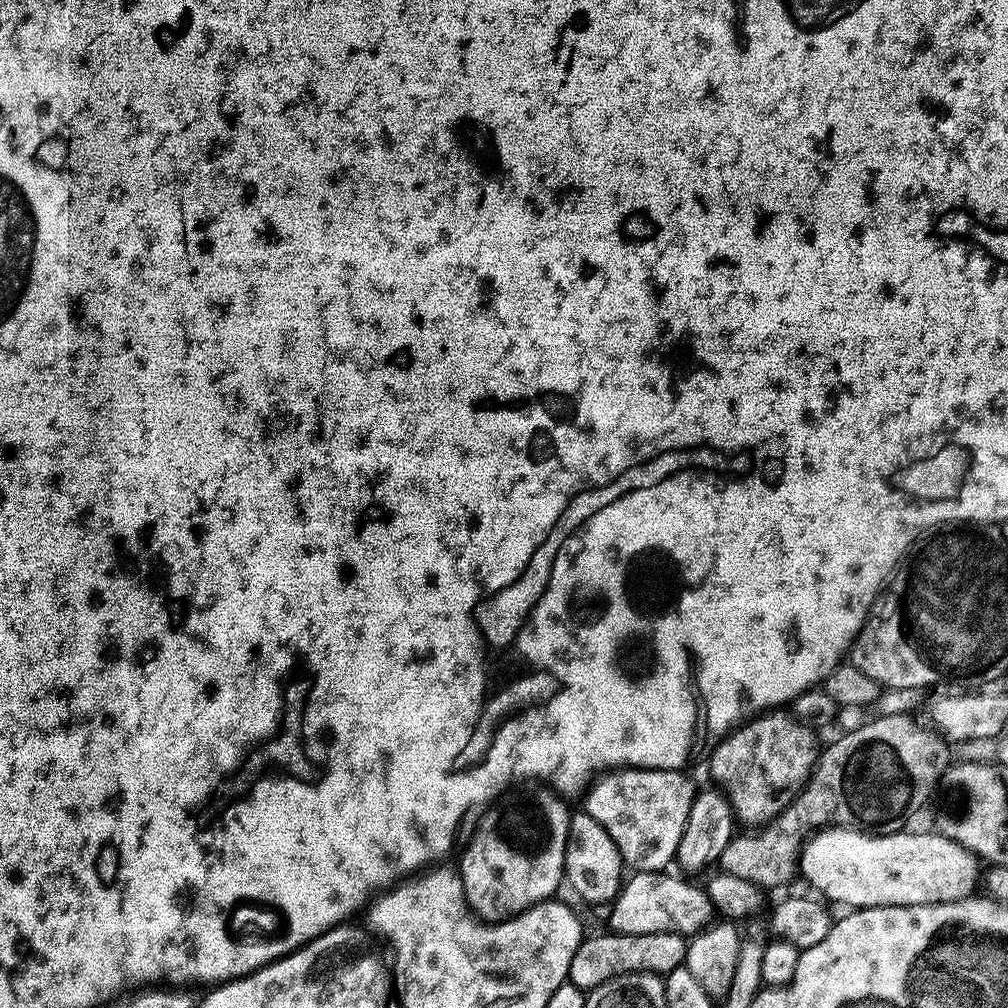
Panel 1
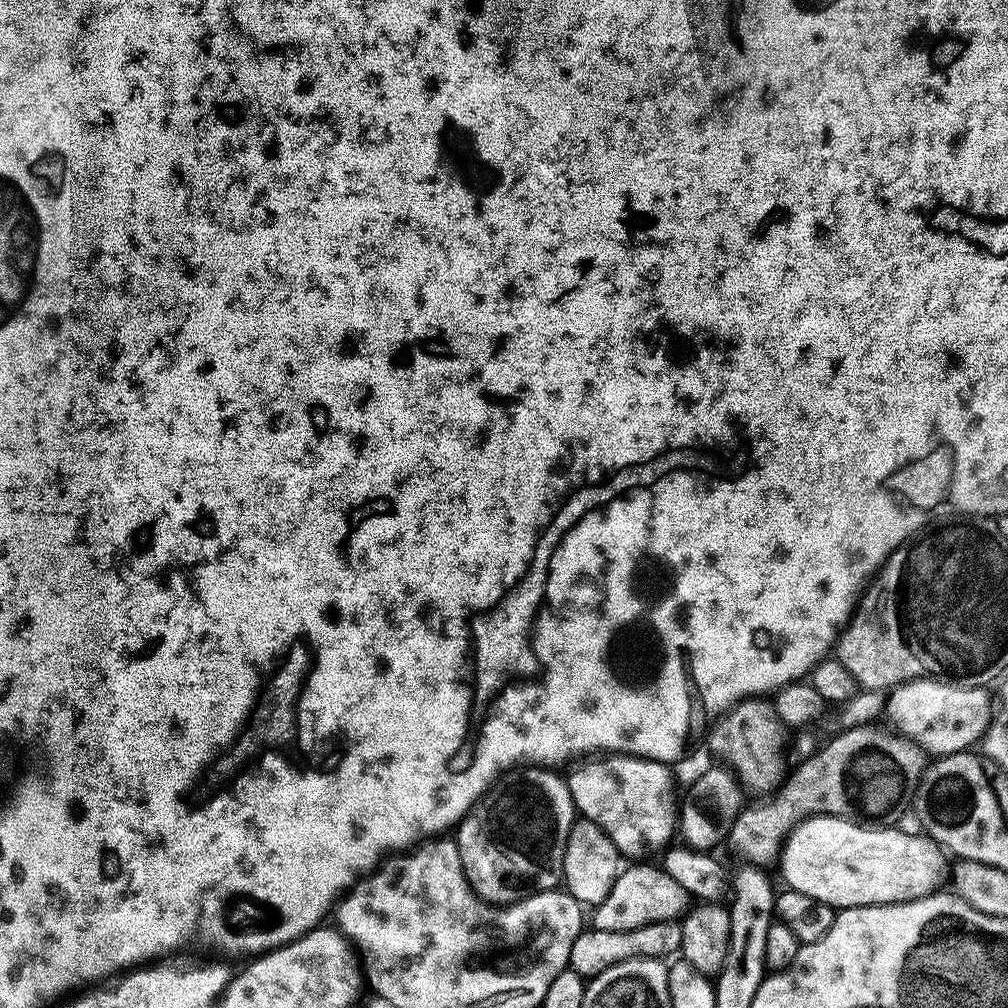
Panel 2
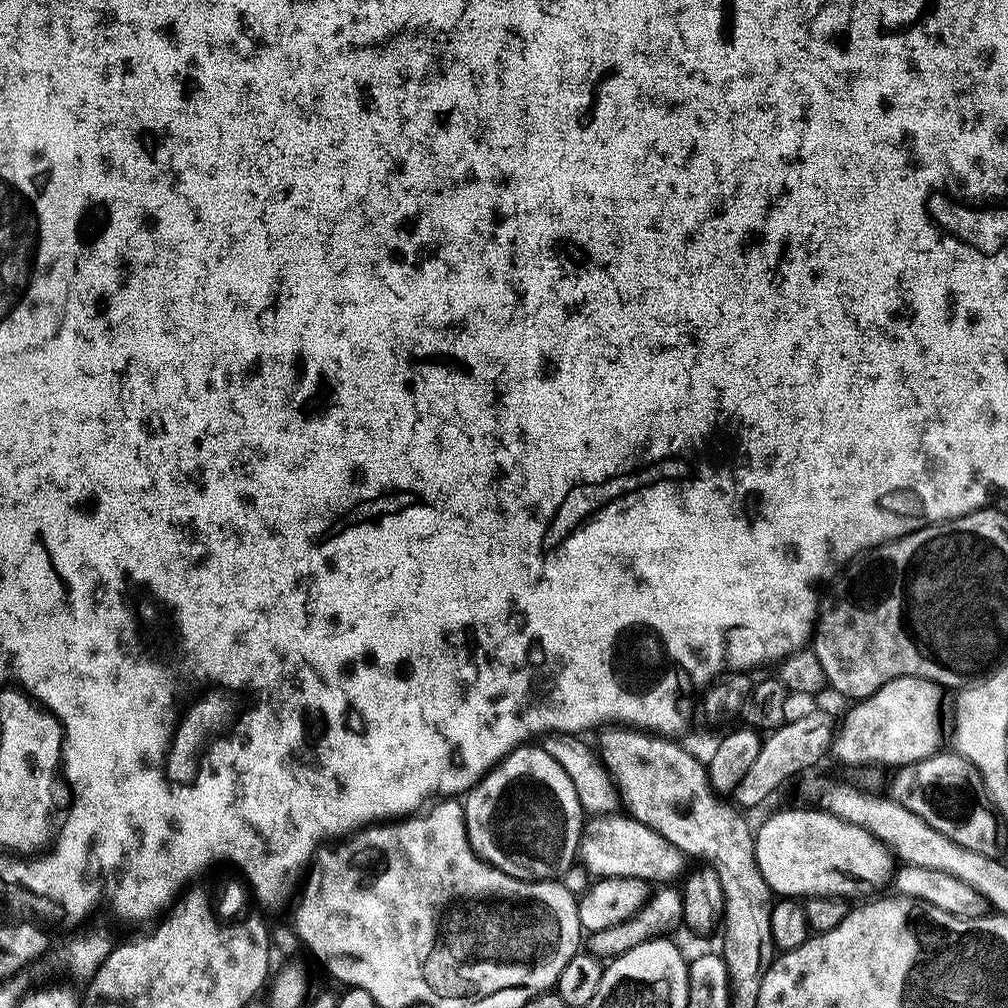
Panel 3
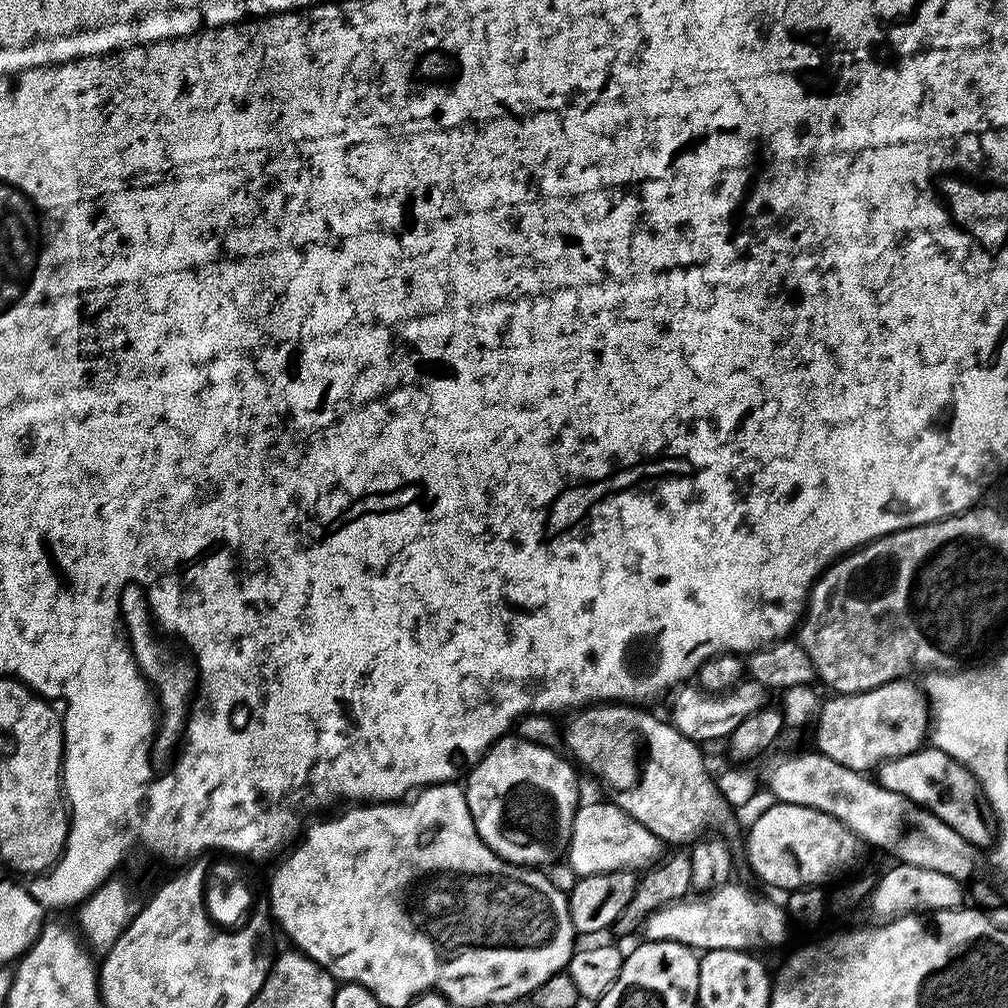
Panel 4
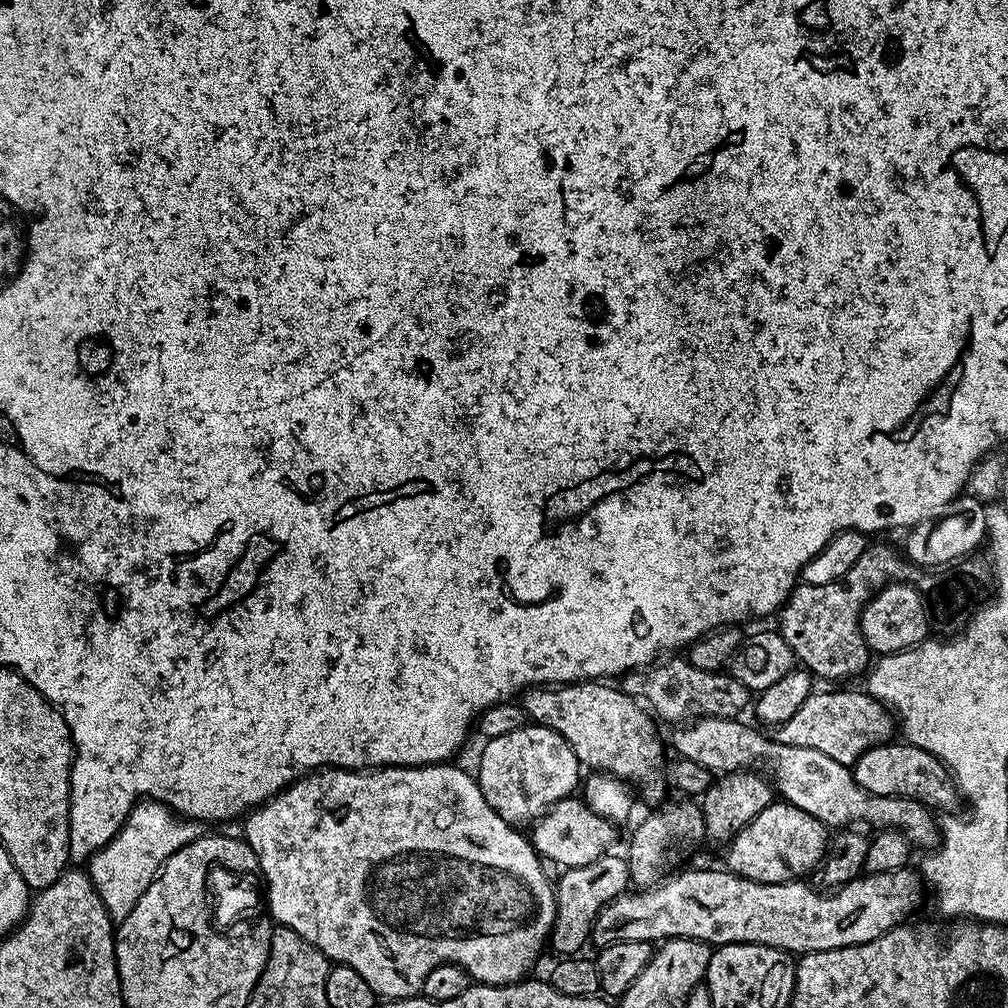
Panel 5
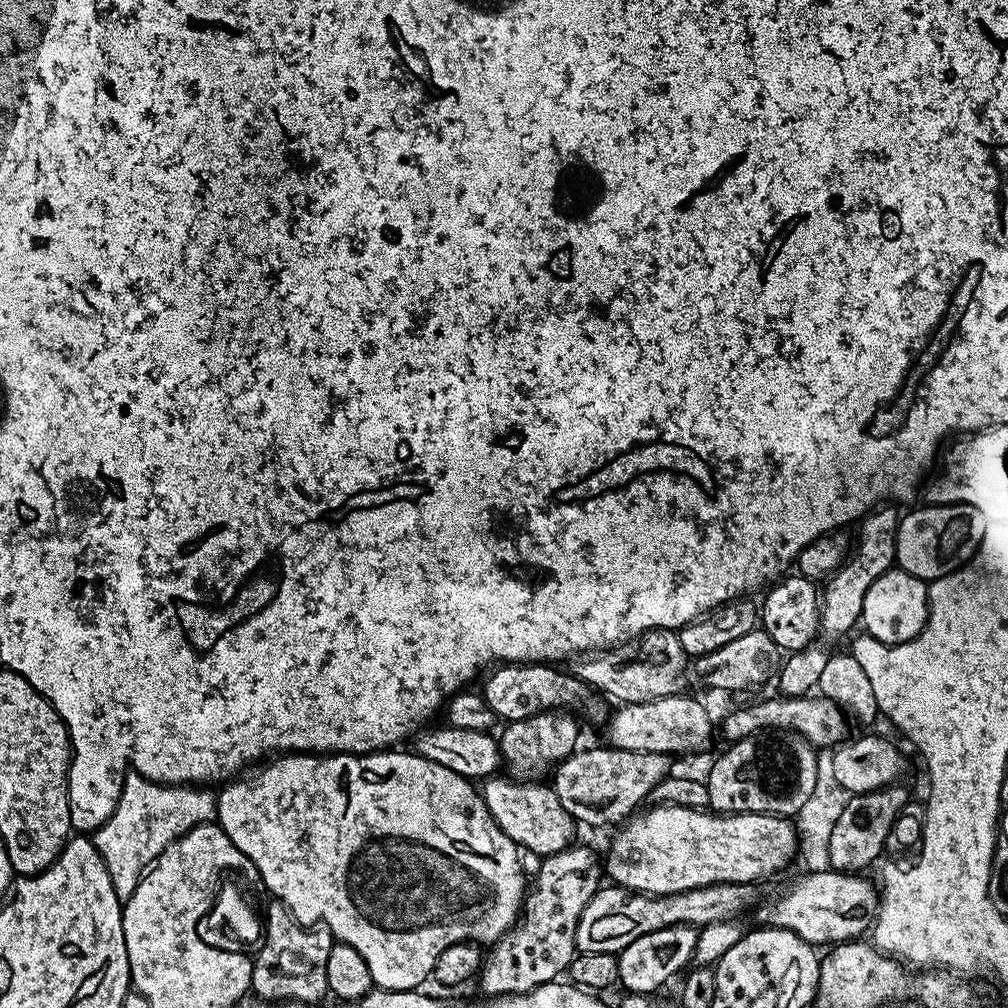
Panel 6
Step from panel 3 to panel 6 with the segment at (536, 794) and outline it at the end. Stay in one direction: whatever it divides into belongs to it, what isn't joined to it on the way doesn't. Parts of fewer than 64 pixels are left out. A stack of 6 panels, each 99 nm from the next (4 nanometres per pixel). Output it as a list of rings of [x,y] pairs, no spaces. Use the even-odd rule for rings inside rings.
[[[564,710],[539,712],[530,718],[511,721],[504,733],[498,736],[503,767],[508,767],[507,775],[521,782],[536,782],[553,771],[555,765],[577,751],[576,739],[580,728],[575,715]]]

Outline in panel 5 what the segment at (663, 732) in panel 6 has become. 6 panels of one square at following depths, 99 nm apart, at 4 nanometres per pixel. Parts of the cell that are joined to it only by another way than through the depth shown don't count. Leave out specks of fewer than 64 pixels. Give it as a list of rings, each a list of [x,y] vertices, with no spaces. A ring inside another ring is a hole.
[[[705,716],[677,727],[680,729],[672,736],[675,755],[696,762],[713,774],[755,770],[771,781],[775,791],[779,795],[781,792],[787,803],[833,829],[860,826],[860,823],[873,824],[876,830],[896,829],[913,846],[920,847],[921,844],[924,850],[937,843],[937,821],[936,824],[932,821],[933,813],[919,800],[906,800],[903,796],[872,796],[856,784],[849,765],[834,762],[834,758],[821,754],[819,750],[777,744],[771,735],[763,736],[759,727],[751,728],[742,721],[740,718],[726,720]]]

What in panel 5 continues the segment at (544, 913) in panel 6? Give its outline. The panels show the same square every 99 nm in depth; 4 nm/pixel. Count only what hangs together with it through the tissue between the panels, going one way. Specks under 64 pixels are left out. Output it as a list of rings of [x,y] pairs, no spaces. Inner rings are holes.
[[[605,854],[586,866],[565,868],[559,873],[554,884],[556,894],[556,917],[550,937],[550,948],[560,952],[556,954],[576,954],[580,947],[589,943],[592,924],[598,914],[612,900],[625,895],[630,888],[628,862],[623,855]]]

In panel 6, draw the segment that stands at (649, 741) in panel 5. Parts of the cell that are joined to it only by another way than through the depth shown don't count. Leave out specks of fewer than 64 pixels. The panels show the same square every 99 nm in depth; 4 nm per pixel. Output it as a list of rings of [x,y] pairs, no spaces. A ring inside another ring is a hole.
[[[501,663],[499,666],[493,667],[483,677],[483,680],[485,679],[484,688],[482,687],[483,698],[490,706],[490,710],[494,710],[496,717],[504,722],[530,718],[539,712],[576,710],[572,708],[581,708],[586,715],[603,721],[606,716],[603,704],[605,701],[597,698],[593,689],[582,683],[576,676],[573,676],[571,671],[564,669],[563,672],[560,668],[563,667],[551,664]]]

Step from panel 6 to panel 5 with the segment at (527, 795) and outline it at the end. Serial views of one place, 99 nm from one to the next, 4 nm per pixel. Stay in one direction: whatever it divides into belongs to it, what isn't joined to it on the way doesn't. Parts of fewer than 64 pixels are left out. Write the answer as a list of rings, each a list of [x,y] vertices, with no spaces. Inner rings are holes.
[[[569,798],[553,804],[530,828],[530,843],[540,856],[553,859],[561,869],[586,866],[609,851],[616,840],[614,824],[587,807],[583,799]]]

